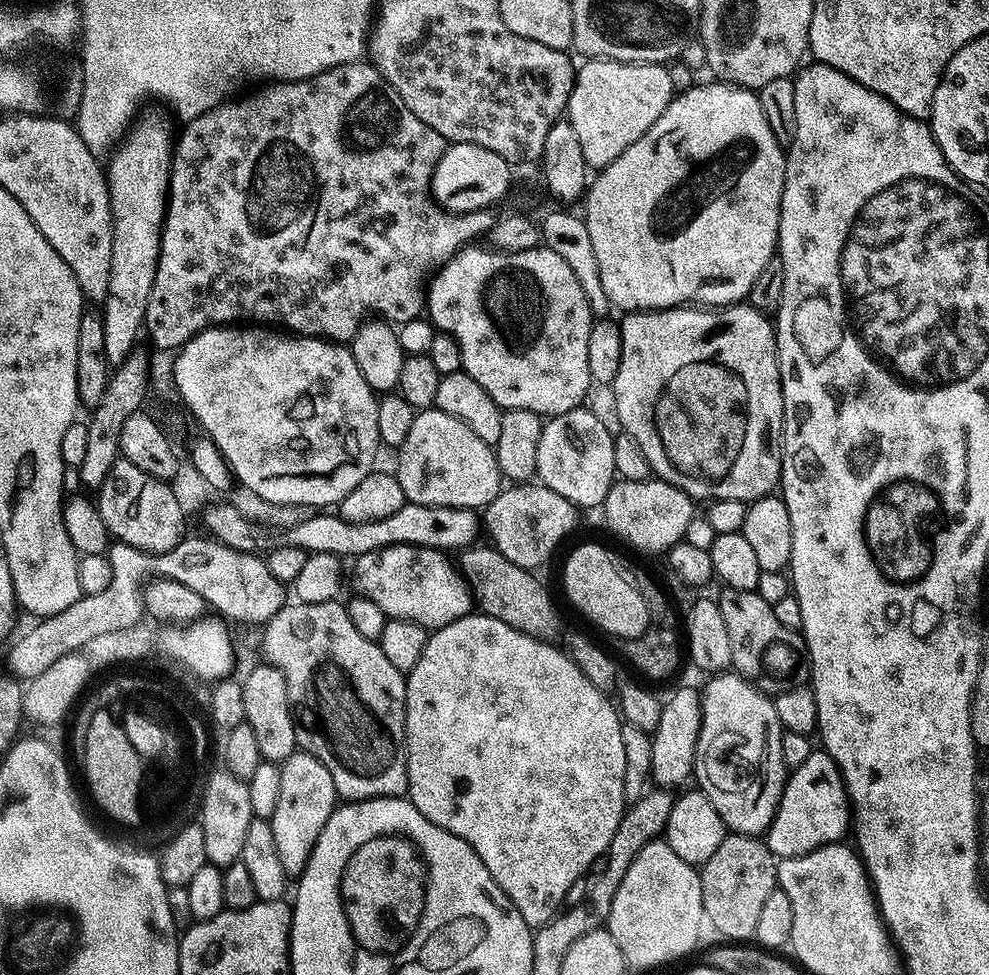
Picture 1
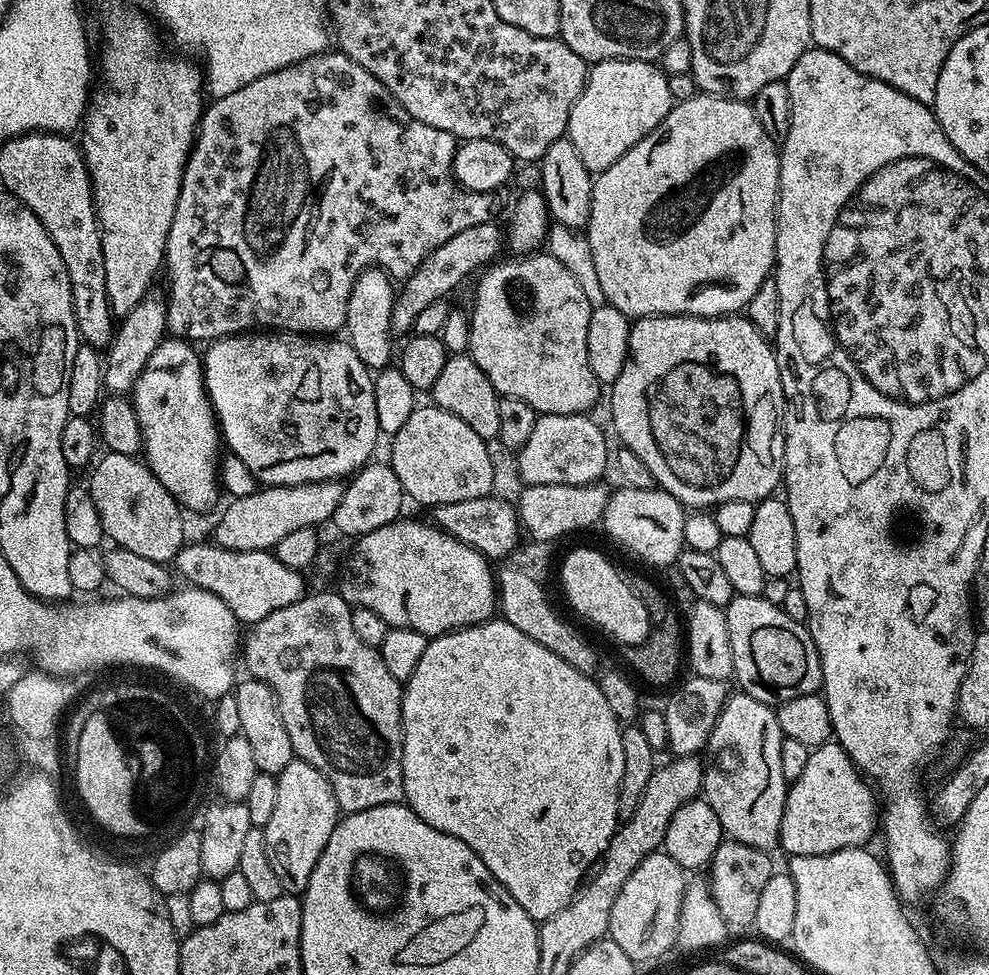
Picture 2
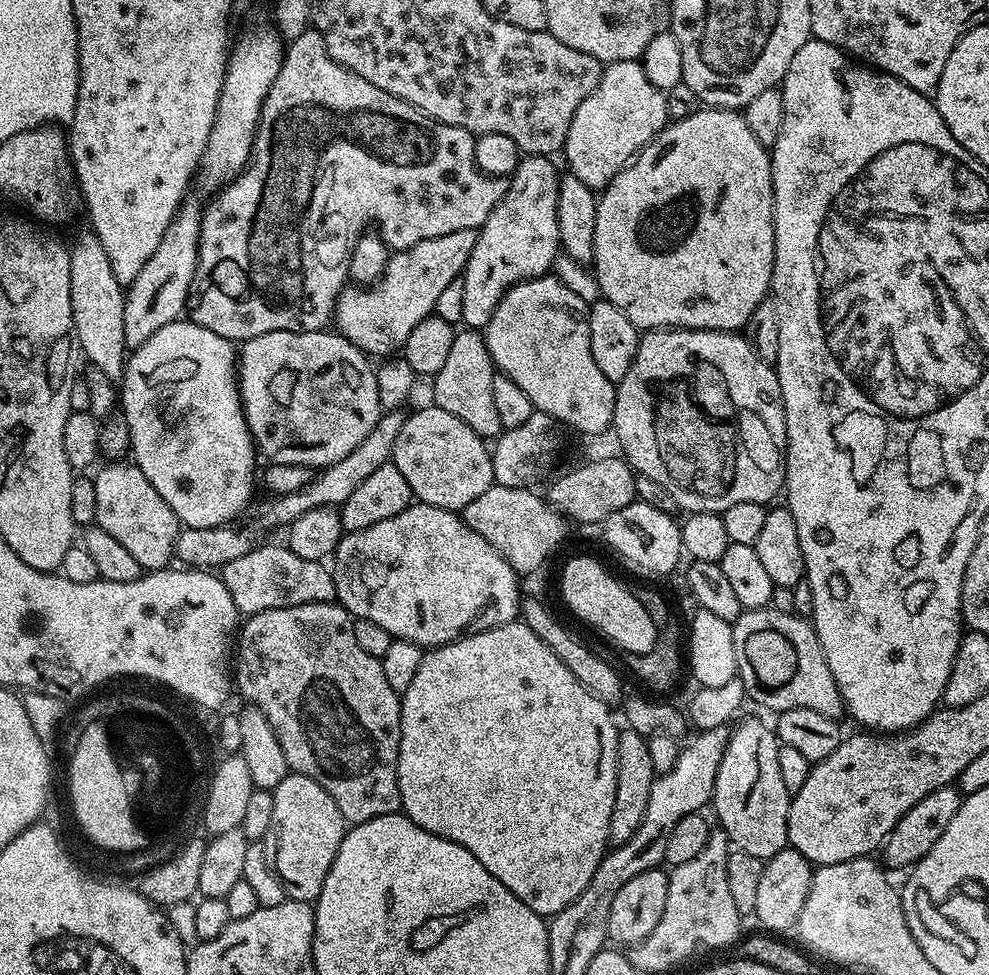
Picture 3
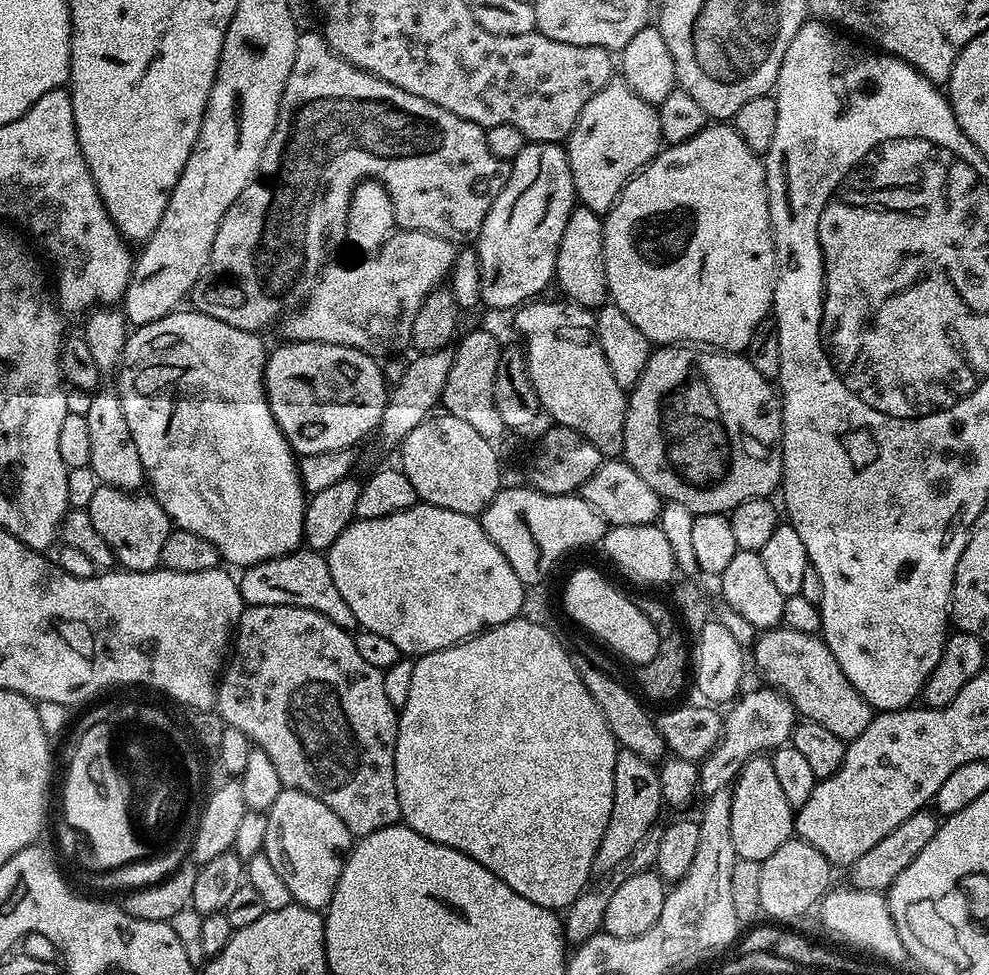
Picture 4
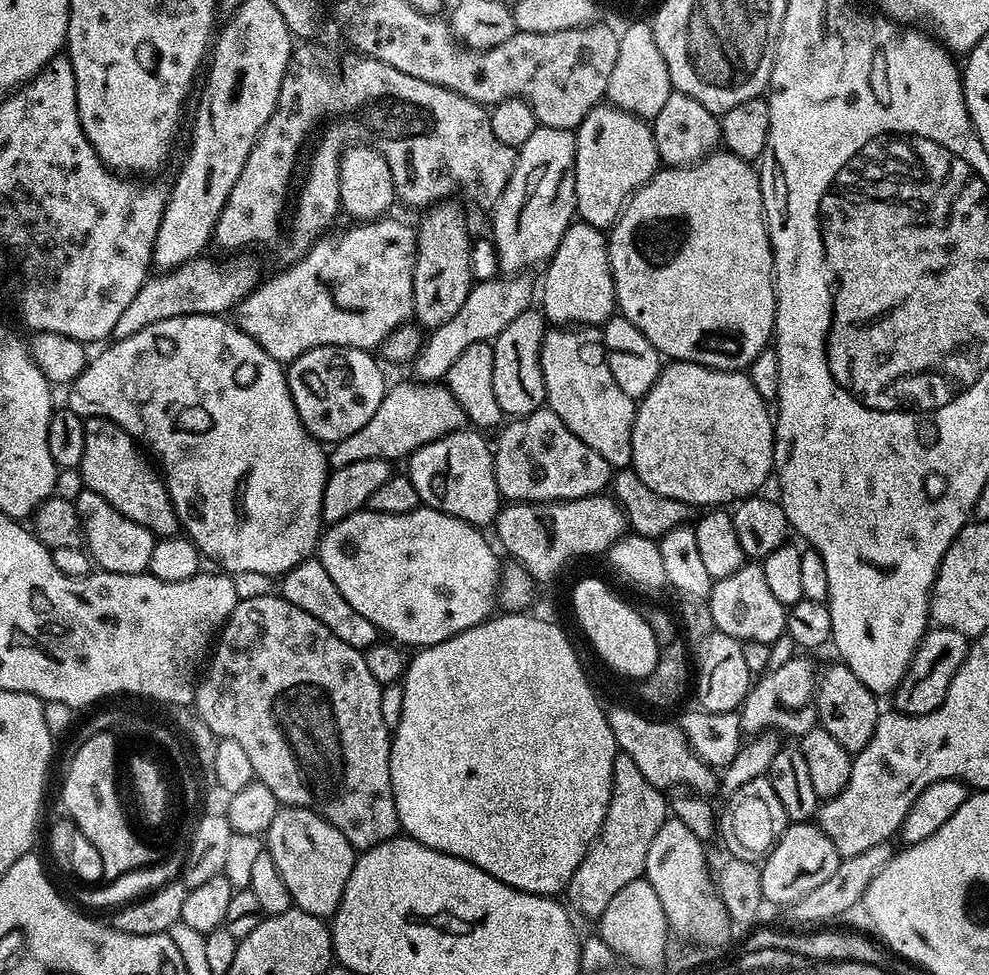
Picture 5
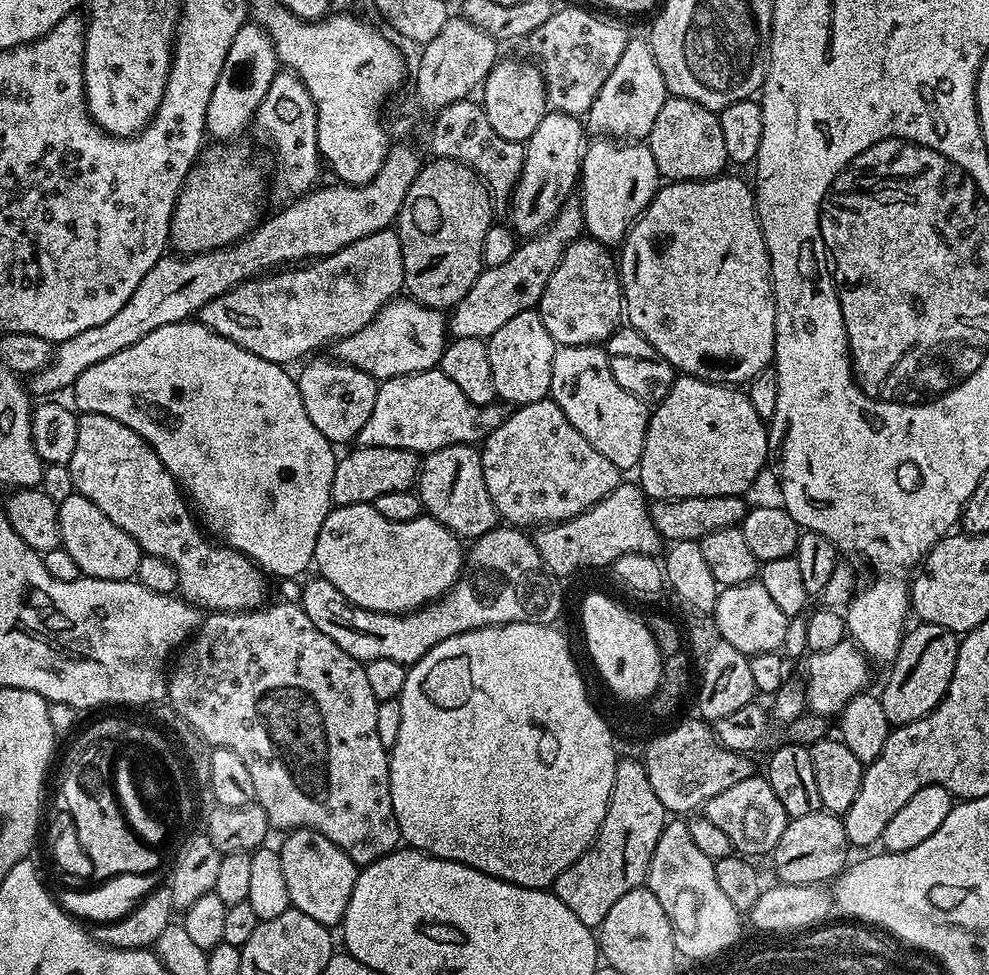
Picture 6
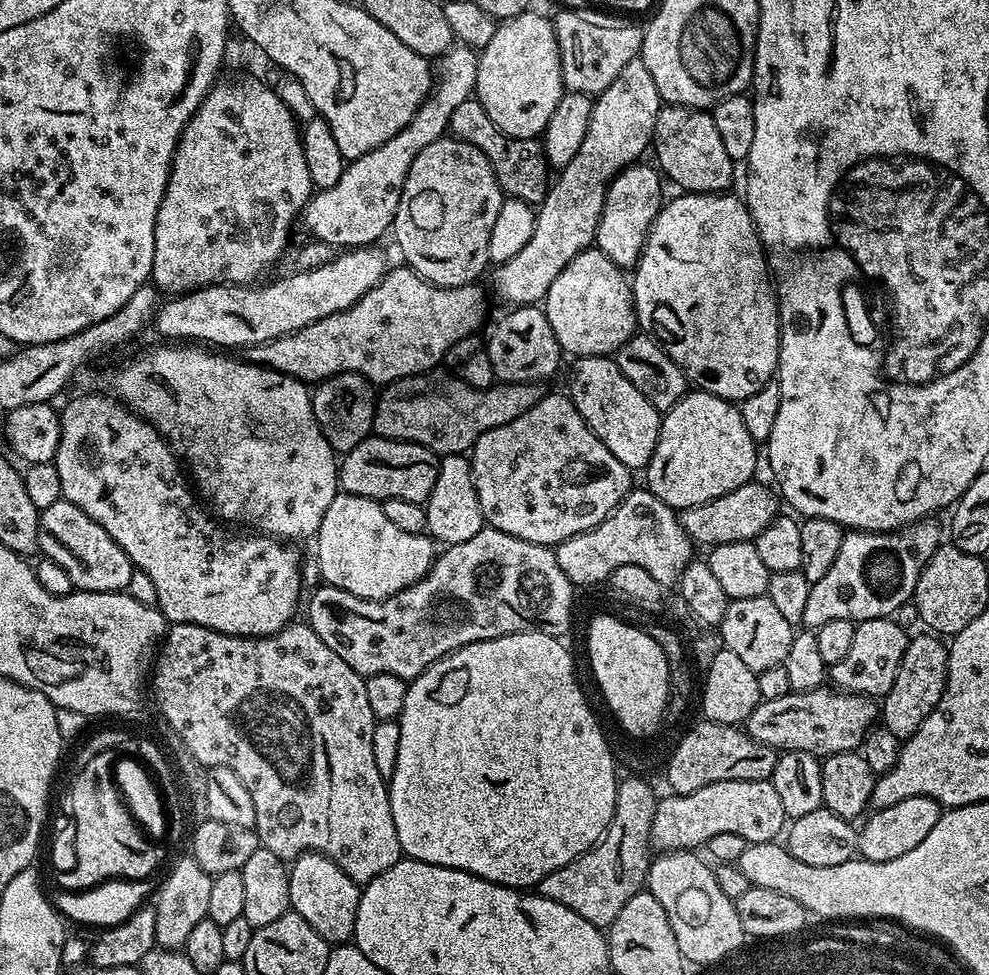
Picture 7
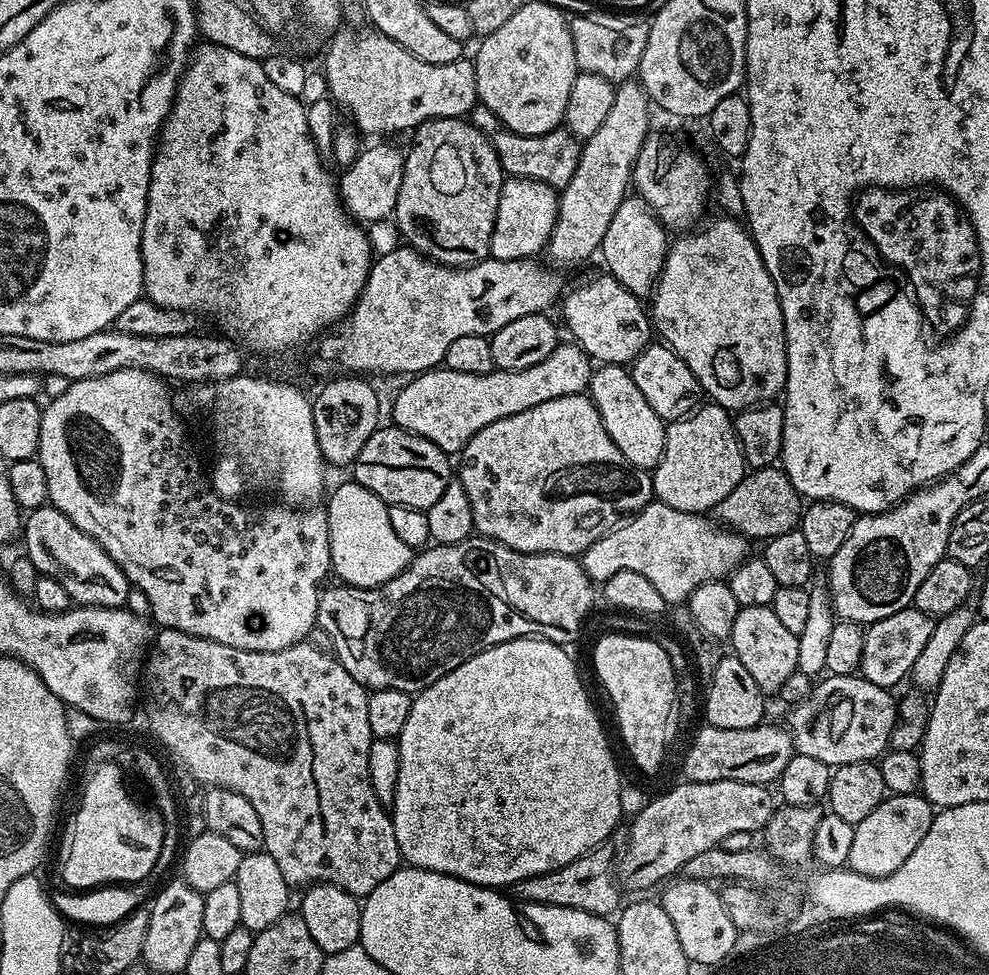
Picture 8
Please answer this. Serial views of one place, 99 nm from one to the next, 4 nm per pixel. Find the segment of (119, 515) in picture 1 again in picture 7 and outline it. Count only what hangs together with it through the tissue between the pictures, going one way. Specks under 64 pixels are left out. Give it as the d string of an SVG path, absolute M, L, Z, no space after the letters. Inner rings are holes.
M61 498L52 506L42 509L38 526L38 549L43 559L58 562L58 566L70 574L73 589L82 592L123 592L130 582L133 566L126 550L122 550L122 546L118 546L118 542L114 542L114 538L110 538L110 534L106 534L106 530L98 526L90 514L86 514L86 510L78 510L78 506L69 500Z

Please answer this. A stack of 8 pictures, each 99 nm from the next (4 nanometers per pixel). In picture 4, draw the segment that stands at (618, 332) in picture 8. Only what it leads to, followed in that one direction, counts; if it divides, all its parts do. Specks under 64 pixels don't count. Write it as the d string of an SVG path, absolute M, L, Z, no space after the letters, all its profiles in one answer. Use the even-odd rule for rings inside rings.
M583 206L573 208L570 218L566 222L566 230L562 230L562 242L558 246L556 259L555 283L560 283L560 288L571 303L580 304L589 310L596 310L609 299L606 270L604 269L604 225L601 213Z

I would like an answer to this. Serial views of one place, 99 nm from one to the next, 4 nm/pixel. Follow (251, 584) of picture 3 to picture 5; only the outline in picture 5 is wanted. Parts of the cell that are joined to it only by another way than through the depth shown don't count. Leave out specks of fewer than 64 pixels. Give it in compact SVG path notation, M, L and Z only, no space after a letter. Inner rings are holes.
M319 559L303 560L297 568L285 573L279 583L281 583L278 588L279 595L289 600L294 606L306 610L306 614L314 614L314 618L318 618L322 626L330 626L330 630L334 630L334 634L338 634L338 638L342 638L346 646L354 646L363 650L377 644L376 627L366 618L362 618L362 614L358 614L358 610L354 610L354 606L350 606L350 602L346 602L342 594L338 594L338 586L330 582L330 574L326 574Z

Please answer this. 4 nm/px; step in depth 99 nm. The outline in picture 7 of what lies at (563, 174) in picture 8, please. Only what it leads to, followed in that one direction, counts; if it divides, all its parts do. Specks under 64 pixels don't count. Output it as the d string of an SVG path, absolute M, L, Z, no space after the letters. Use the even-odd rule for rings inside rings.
M475 98L462 102L462 106L454 110L448 127L451 135L457 140L470 142L478 146L482 154L486 154L505 197L521 200L533 206L539 206L544 201L550 187L550 165L548 157L544 155L543 143L539 139L505 136L498 130L498 126L494 126L494 122L490 122L490 114L482 110L479 100Z

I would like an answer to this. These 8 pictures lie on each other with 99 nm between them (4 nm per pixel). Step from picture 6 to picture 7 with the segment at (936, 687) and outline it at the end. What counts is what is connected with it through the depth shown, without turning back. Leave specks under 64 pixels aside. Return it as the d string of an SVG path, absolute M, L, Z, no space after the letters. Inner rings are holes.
M913 635L909 639L906 652L902 654L902 662L898 666L898 674L894 678L894 686L890 686L890 690L882 698L882 726L886 730L890 730L890 734L894 734L902 742L912 737L914 730L918 730L918 726L922 726L922 722L926 722L926 718L934 710L934 706L938 706L948 673L948 644L939 635L923 635Z

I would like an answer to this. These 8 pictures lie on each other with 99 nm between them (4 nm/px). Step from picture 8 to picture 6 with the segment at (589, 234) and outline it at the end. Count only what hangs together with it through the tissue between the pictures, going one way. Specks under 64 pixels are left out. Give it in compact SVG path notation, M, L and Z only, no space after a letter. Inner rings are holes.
M631 37L626 49L622 50L622 58L618 58L618 66L610 70L610 78L602 82L602 90L598 90L598 98L594 98L594 106L590 106L586 113L587 131L596 132L592 134L600 138L615 138L621 142L643 141L654 126L658 110L669 97L662 70L658 70L658 62L654 62L651 45L645 39ZM566 202L560 207L551 224L535 238L528 238L517 247L516 253L502 266L485 267L470 290L460 299L450 316L450 332L455 338L487 338L494 330L506 326L514 314L531 312L537 307L546 290L550 274L558 266L568 244L581 239L584 215L579 203Z

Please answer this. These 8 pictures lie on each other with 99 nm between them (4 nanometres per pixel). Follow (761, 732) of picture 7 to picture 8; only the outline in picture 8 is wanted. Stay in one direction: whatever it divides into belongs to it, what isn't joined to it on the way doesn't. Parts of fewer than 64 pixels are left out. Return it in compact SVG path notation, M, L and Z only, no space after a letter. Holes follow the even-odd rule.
M859 674L825 675L819 682L813 683L812 691L808 693L805 700L791 705L789 712L792 713L788 716L786 727L788 733L792 735L793 749L801 756L818 758L818 762L826 762L829 766L875 761L884 755L890 742L890 730L894 730L898 704L894 696L892 700L892 695L889 689L874 686L874 682L866 682L866 678Z

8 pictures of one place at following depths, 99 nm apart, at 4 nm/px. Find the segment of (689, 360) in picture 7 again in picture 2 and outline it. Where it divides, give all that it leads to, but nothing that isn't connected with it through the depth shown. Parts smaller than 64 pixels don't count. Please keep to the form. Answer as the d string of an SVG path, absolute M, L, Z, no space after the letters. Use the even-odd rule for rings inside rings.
M697 94L690 97L689 100L673 103L671 110L666 114L666 118L662 118L662 122L654 130L650 130L650 134L646 134L646 138L642 138L642 142L638 142L630 150L626 150L626 154L622 154L622 158L618 158L618 162L614 162L614 166L610 166L605 172L599 173L592 185L592 205L590 206L586 235L590 242L590 254L594 254L594 267L596 267L598 273L598 283L602 286L605 301L614 305L618 310L622 310L622 314L629 318L639 318L641 316L707 316L711 318L714 316L731 316L747 309L750 298L754 298L754 294L758 294L758 286L762 286L762 282L770 279L774 272L776 262L776 209L779 199L780 149L777 141L773 140L770 134L766 134L766 130L762 130L762 124L758 122L751 103L743 100L727 100L724 96L707 94Z

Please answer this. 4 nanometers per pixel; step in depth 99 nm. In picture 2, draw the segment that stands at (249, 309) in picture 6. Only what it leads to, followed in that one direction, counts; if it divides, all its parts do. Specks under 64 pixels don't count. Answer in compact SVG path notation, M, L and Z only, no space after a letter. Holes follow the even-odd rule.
M499 223L483 224L482 226L470 226L467 230L461 230L459 234L454 234L450 242L442 242L438 250L434 250L418 266L418 270L413 276L409 276L403 281L396 297L396 304L392 308L392 330L393 333L413 331L418 314L430 306L430 302L443 300L452 292L472 271L483 269L491 265L493 261L501 255L500 247L503 249L506 244L502 235L502 228ZM497 255L497 256L496 256ZM496 256L496 257L495 257ZM476 268L476 269L475 269Z

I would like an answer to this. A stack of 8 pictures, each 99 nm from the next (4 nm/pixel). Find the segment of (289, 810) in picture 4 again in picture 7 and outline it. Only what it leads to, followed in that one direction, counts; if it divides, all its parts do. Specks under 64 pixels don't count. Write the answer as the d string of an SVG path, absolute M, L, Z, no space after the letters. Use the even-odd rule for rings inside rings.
M304 852L291 861L288 870L291 911L297 912L329 945L335 946L352 940L354 918L358 914L361 885L352 881L350 874L342 870L330 858L320 852Z

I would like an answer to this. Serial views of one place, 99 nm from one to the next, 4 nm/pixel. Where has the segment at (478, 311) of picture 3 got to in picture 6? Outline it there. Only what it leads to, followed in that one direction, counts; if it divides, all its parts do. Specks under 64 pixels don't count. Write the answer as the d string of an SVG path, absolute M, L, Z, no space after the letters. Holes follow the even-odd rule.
M545 111L538 130L524 144L524 165L520 179L510 193L512 221L510 227L517 237L532 238L544 231L573 195L580 179L580 157L586 147L586 128L581 117L565 112Z

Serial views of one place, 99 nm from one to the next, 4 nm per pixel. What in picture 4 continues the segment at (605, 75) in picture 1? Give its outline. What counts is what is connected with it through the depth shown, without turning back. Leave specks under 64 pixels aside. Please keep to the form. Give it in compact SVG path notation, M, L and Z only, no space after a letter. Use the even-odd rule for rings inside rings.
M607 84L586 102L566 141L577 201L585 208L607 214L616 205L628 181L656 157L661 147L657 109L627 84Z

